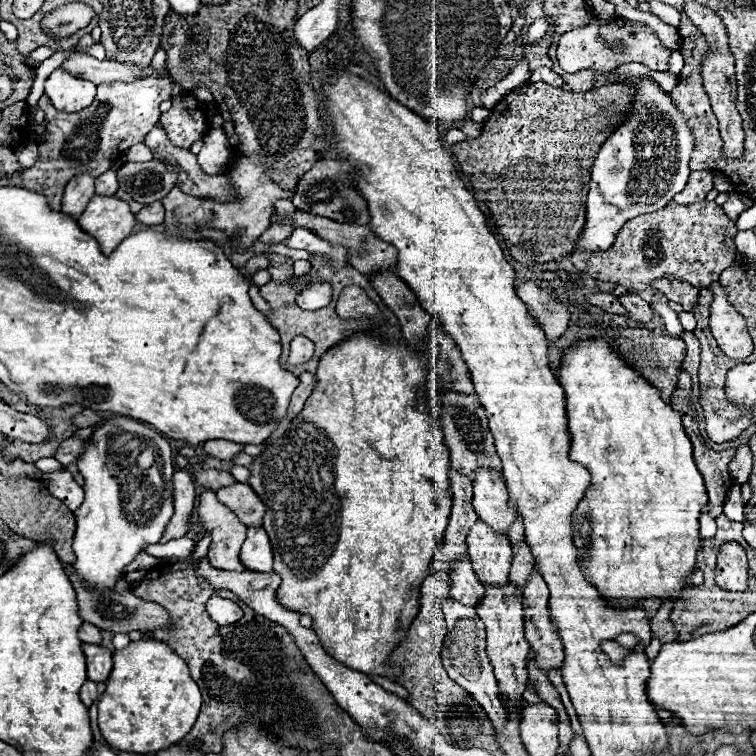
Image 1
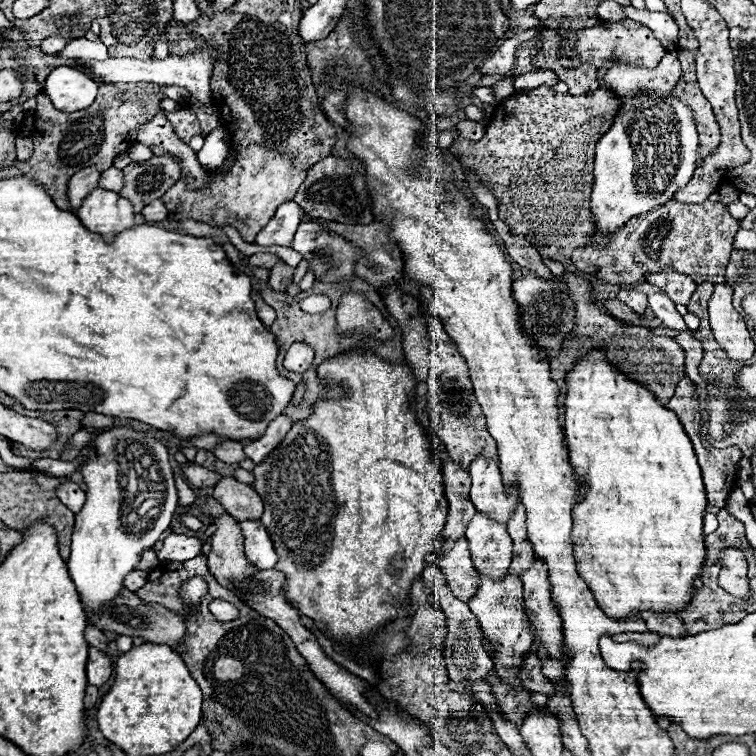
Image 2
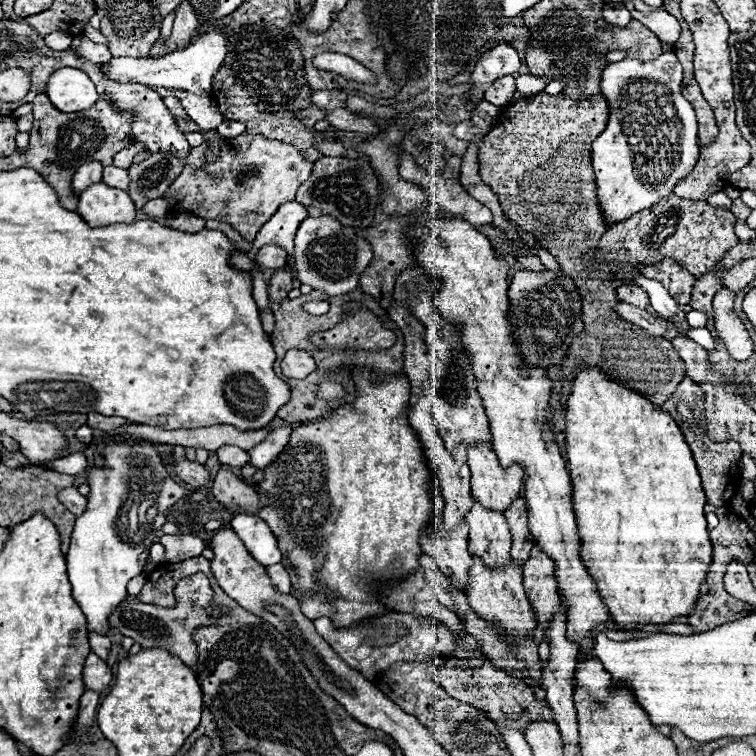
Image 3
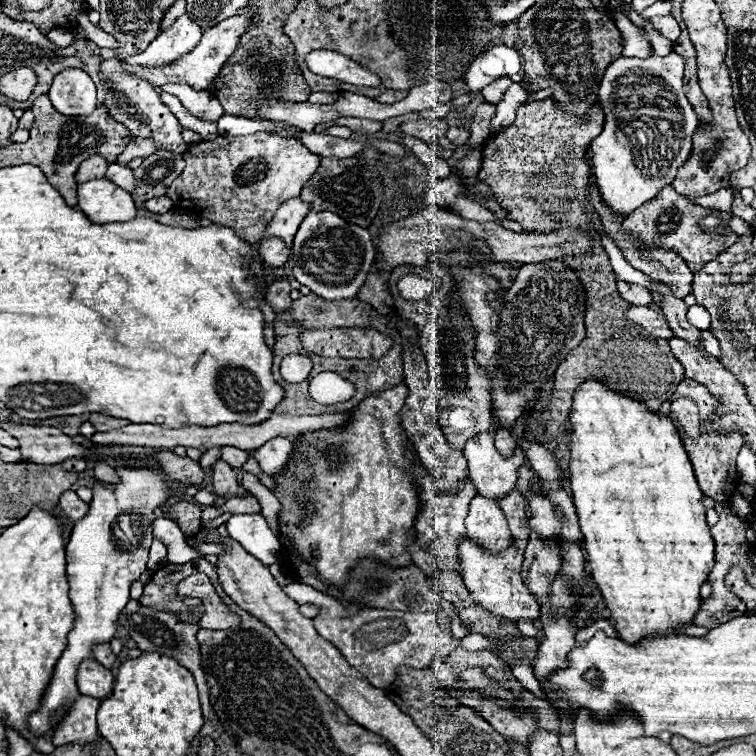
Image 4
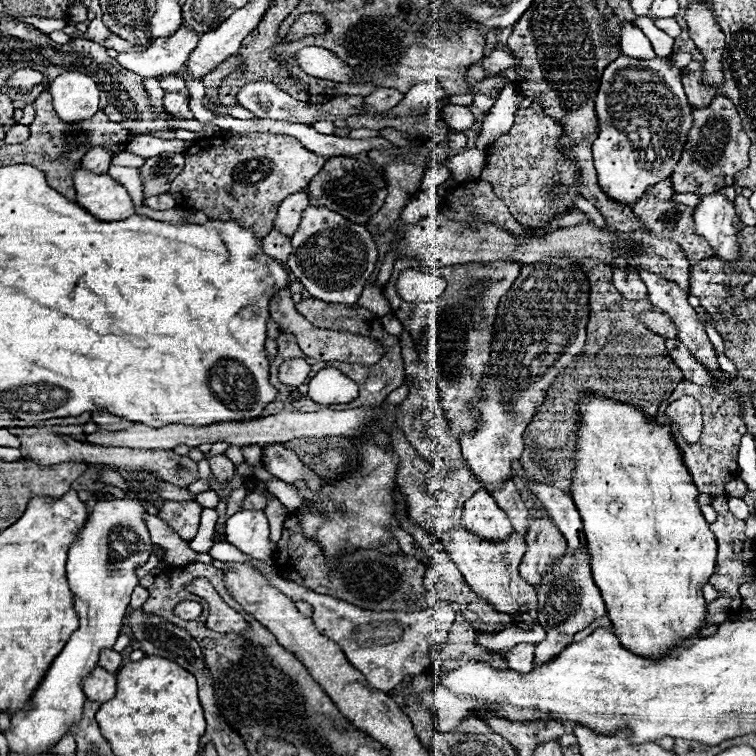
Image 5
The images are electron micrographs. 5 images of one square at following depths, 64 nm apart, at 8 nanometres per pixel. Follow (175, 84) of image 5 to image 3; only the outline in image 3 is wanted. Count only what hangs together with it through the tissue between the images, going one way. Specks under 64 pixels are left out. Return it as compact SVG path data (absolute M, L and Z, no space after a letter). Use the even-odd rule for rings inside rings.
M174 90L188 116L200 126L200 130L212 130L221 123L221 112L215 100L208 96L196 96L186 90Z

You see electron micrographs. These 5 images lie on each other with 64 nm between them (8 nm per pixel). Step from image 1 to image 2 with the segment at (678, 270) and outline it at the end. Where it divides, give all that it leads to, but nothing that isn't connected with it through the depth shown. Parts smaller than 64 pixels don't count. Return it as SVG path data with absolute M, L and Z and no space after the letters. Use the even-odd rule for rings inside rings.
M668 200L652 212L630 218L610 236L606 246L576 248L572 252L572 264L580 272L622 286L638 286L650 272L662 272L664 268L688 274L696 284L722 284L730 252L734 250L732 238L738 228L738 220L734 220L720 202L704 200L700 204L680 204Z

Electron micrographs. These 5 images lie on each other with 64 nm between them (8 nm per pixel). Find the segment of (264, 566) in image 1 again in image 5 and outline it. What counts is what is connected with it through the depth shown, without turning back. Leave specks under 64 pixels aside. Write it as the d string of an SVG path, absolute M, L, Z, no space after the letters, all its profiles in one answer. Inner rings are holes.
M242 510L226 520L226 540L252 558L274 562L276 544L270 542L268 520L262 510Z

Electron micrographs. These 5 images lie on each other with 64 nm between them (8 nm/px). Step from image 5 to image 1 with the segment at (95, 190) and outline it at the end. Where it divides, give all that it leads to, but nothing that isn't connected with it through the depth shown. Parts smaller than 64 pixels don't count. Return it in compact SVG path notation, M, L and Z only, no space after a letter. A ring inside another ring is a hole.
M94 196L78 218L78 224L86 234L94 236L102 252L110 256L110 252L130 236L136 220L126 202L116 200L114 196Z

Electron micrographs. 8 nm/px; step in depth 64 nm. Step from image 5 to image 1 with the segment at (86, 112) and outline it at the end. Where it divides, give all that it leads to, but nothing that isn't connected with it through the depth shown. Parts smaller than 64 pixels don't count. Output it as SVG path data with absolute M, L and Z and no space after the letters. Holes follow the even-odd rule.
M54 70L46 80L44 94L52 100L54 108L64 112L80 112L94 102L96 84L74 78L64 70Z

